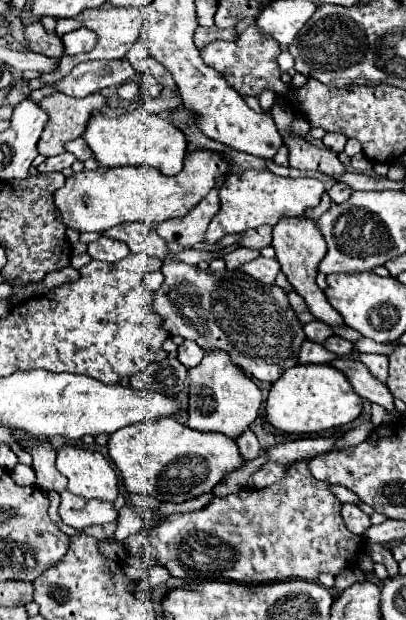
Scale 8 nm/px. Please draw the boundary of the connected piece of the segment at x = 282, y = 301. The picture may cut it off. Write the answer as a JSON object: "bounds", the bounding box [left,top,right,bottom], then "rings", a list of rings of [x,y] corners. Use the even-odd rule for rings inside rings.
{"bounds":[104,222,304,382],"rings":[[[142,222],[118,224],[106,230],[104,236],[126,242],[132,252],[158,254],[158,258],[164,260],[164,282],[154,294],[152,308],[164,318],[164,328],[172,336],[180,334],[182,338],[192,338],[206,352],[212,348],[228,352],[234,364],[238,364],[248,376],[262,382],[276,382],[288,368],[300,364],[298,350],[304,342],[302,324],[298,324],[284,290],[276,284],[262,284],[240,270],[214,274],[174,260],[170,256],[168,242],[160,238],[154,228]]]}

